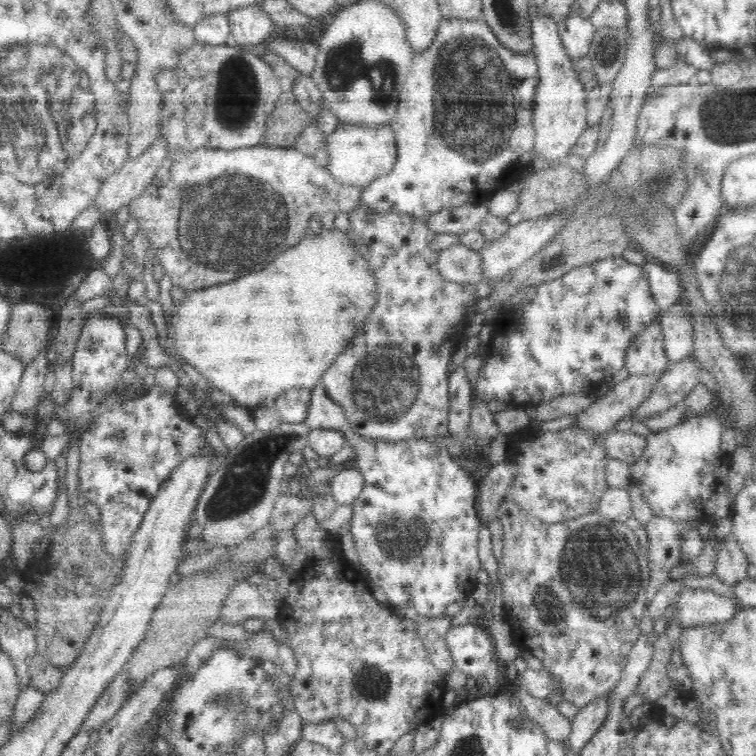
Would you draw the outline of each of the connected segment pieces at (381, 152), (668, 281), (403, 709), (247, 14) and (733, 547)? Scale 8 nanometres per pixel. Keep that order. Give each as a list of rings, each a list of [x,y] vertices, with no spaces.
[[[339,123],[335,132],[326,140],[330,174],[342,183],[352,183],[362,188],[377,176],[386,175],[396,162],[398,148],[391,123],[374,126]]]
[[[646,261],[641,265],[641,269],[650,294],[663,313],[671,304],[682,302],[680,281],[674,272],[668,272],[656,262]]]
[[[335,542],[330,556],[314,556],[313,559],[308,559],[302,568],[294,575],[288,593],[282,599],[282,604],[279,607],[279,614],[276,617],[278,624],[282,627],[282,631],[286,632],[286,641],[292,652],[294,653],[295,667],[293,674],[288,675],[288,686],[281,686],[282,694],[286,697],[286,702],[294,707],[302,719],[303,724],[315,723],[334,719],[338,716],[348,720],[357,729],[358,741],[361,747],[368,754],[372,752],[372,744],[391,738],[396,741],[402,734],[408,730],[416,730],[428,718],[440,715],[443,716],[444,706],[442,704],[442,694],[446,691],[445,678],[442,671],[434,666],[427,653],[424,639],[419,637],[416,631],[416,625],[403,616],[394,612],[388,605],[378,602],[370,590],[366,588],[366,584],[362,580],[346,580],[346,576],[342,575],[342,564],[346,564],[346,560],[342,560],[342,552],[340,546]]]
[[[242,6],[227,14],[230,22],[231,43],[251,49],[276,37],[271,17],[261,6]]]
[[[731,533],[725,539],[725,544],[720,545],[719,558],[715,562],[712,579],[715,579],[718,585],[731,586],[744,580],[752,572],[752,567]]]

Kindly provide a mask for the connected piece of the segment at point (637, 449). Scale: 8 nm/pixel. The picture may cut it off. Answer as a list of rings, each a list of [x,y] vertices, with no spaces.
[[[610,430],[604,434],[604,449],[608,456],[634,465],[641,461],[647,437],[632,431]]]

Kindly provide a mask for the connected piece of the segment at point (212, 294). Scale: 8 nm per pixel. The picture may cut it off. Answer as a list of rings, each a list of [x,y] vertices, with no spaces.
[[[336,229],[335,231],[321,231],[318,234],[307,234],[300,240],[296,246],[287,248],[281,252],[266,267],[256,272],[250,272],[246,276],[239,276],[236,280],[221,283],[211,288],[198,289],[190,292],[181,292],[177,294],[176,315],[174,318],[174,330],[176,342],[174,346],[166,346],[165,349],[169,354],[178,359],[178,354],[182,354],[188,362],[192,362],[214,386],[224,390],[234,398],[237,404],[240,404],[249,410],[256,405],[260,405],[265,398],[273,400],[282,394],[286,389],[304,387],[312,388],[326,369],[339,357],[339,354],[350,344],[354,335],[364,324],[366,317],[370,314],[372,307],[377,302],[377,277],[372,271],[368,258],[364,257],[350,240],[344,237],[345,232]]]

